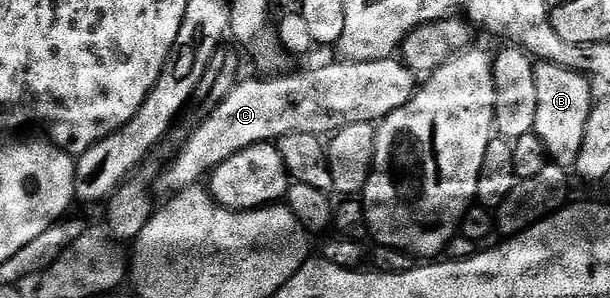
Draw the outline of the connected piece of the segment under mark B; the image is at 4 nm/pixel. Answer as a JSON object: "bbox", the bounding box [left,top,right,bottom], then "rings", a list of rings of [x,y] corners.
{"bbox":[532,61,593,168],"rings":[[[540,61],[534,69],[534,86],[538,92],[538,113],[534,113],[532,130],[542,141],[549,160],[555,166],[575,168],[578,153],[582,153],[582,143],[586,137],[586,123],[590,121],[592,112],[593,84],[586,75],[574,73],[562,65]]]}

